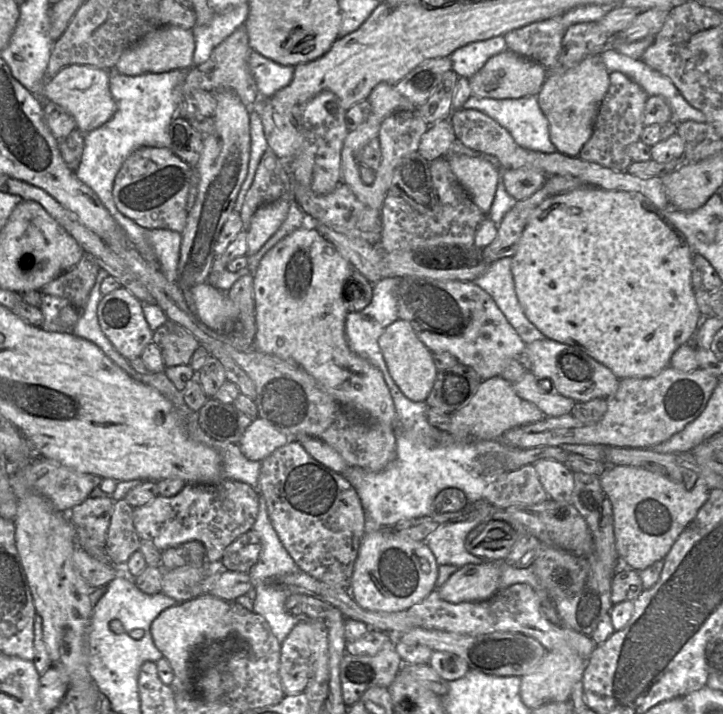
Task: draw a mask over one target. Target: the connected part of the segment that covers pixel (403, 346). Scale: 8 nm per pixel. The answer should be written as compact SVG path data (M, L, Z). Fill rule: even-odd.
M396 320L384 330L379 346L389 373L401 392L411 401L425 401L434 385L437 369L432 352L417 337L411 324L406 320Z

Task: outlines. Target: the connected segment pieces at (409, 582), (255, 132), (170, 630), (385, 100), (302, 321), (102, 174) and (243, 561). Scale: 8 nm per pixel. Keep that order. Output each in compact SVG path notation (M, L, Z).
M365 523L350 582L350 593L362 608L377 612L408 610L436 588L438 564L425 541L399 537L392 527Z
M253 110L250 111L250 139L248 171L235 202L235 211L241 210L245 196L253 183L260 160L264 153L269 149L261 118L259 114Z
M204 594L165 609L152 622L150 631L154 644L173 669L174 679L170 686L174 691L190 691L197 694L196 654L221 647L223 642L229 639L239 640L232 630L230 610L230 602Z
M381 82L370 93L368 103L371 112L383 121L388 116L402 111L414 111L415 107L406 97L402 96L394 85Z
M303 226L279 241L263 256L253 274L254 349L297 366L339 403L363 412L371 420L391 426L396 432L395 407L381 371L354 353L346 340L345 321L349 311L342 291L353 268L328 240L310 226Z
M192 69L138 76L125 76L111 70L109 88L117 110L104 125L85 134L81 162L74 170L77 178L95 192L131 246L149 263L156 263L154 251L146 237L149 230L140 227L117 210L112 195L113 184L123 162L134 150L145 146L170 149L168 127L177 114L180 84Z
M250 529L225 548L219 565L229 571L249 572L258 561L260 552L260 538Z

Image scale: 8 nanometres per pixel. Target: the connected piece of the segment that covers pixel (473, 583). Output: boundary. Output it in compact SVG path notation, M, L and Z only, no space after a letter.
M483 561L459 568L442 586L436 588L440 598L450 603L490 598L499 590L501 562Z

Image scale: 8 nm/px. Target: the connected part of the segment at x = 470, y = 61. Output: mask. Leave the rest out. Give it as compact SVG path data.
M496 36L465 45L450 55L452 70L460 78L470 79L487 61L508 50L504 36Z

